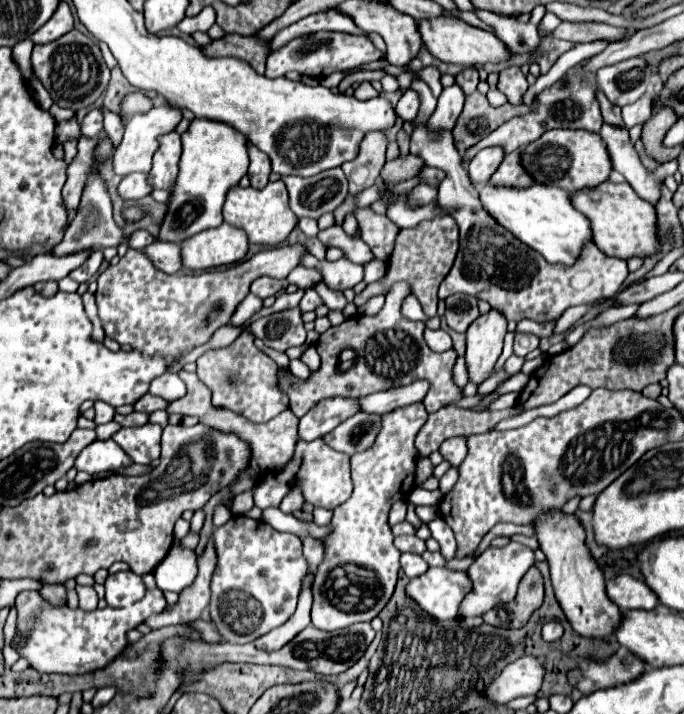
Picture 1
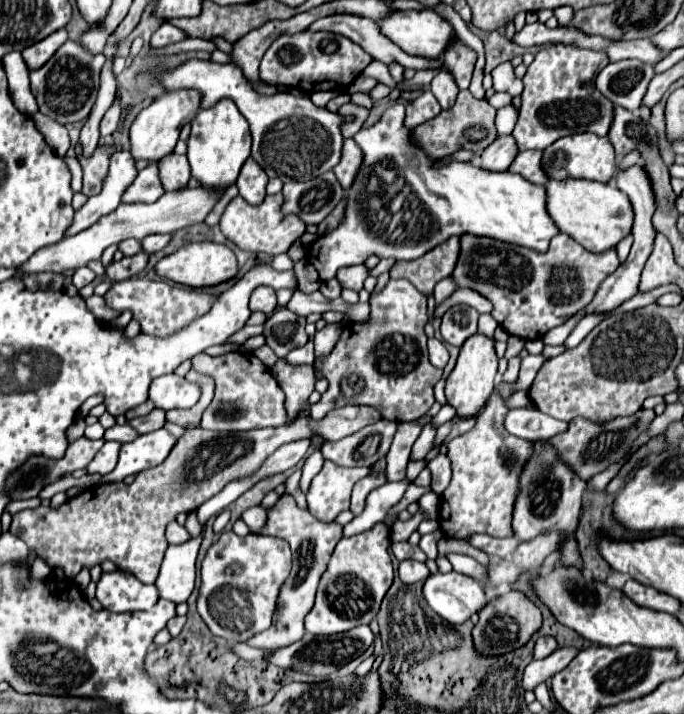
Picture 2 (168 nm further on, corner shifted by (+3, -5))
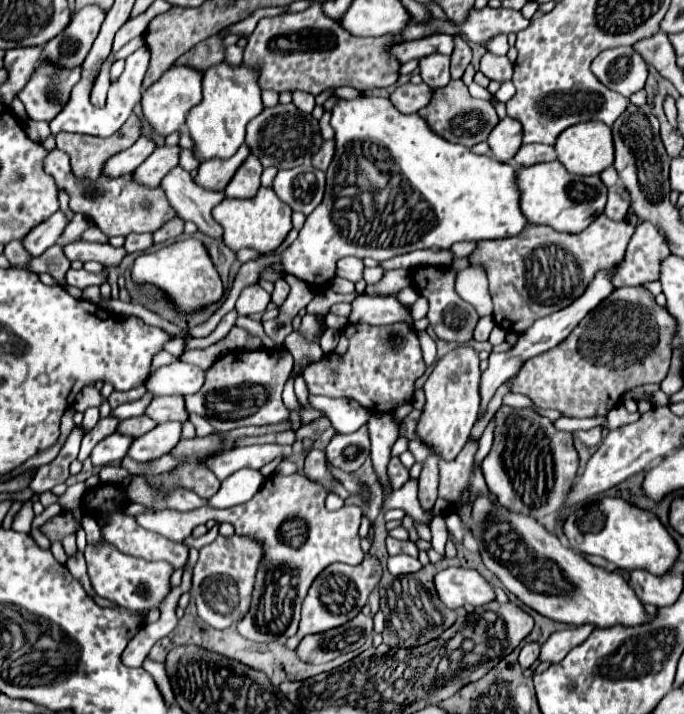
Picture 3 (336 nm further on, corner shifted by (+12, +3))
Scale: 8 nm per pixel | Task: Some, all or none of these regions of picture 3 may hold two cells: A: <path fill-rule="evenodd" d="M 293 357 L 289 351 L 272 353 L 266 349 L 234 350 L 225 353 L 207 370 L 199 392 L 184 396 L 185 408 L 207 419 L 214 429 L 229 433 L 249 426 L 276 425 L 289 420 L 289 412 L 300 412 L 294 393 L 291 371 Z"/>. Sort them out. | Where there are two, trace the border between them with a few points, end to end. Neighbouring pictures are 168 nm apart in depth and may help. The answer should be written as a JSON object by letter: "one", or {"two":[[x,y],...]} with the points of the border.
{"A":{"two":[[292,376],[284,383],[281,393],[283,405],[289,411]]}}

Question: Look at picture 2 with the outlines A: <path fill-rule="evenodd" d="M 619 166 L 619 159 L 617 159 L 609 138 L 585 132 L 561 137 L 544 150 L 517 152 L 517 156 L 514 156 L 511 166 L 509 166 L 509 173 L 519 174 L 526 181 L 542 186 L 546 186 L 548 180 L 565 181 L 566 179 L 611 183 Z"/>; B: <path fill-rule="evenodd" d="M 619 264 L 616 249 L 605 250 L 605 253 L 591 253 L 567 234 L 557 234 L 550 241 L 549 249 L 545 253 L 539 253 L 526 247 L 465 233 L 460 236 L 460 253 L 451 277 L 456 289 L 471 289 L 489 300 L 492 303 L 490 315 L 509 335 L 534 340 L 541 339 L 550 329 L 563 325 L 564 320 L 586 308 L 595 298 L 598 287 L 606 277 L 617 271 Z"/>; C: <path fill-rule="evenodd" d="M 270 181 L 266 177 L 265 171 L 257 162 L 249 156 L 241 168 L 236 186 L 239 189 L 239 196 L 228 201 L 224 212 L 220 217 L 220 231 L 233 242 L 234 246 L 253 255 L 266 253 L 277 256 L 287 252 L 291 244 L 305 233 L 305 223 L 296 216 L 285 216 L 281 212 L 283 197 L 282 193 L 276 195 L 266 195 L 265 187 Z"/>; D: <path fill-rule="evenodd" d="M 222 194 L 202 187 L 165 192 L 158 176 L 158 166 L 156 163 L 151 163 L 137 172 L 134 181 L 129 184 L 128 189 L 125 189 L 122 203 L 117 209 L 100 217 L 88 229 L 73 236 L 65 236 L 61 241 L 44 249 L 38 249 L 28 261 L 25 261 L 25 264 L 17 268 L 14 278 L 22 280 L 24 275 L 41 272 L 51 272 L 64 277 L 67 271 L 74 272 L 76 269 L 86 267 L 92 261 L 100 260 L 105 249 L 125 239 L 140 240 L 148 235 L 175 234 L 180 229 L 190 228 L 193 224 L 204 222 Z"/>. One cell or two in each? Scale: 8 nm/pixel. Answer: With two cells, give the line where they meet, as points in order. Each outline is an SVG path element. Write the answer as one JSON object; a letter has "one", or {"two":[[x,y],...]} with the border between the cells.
{"A":{"two":[[542,150],[540,167],[548,179]]},"B":"one","C":{"two":[[266,195],[259,203],[253,205],[239,196]]},"D":{"two":[[166,192],[150,203],[122,202]]}}

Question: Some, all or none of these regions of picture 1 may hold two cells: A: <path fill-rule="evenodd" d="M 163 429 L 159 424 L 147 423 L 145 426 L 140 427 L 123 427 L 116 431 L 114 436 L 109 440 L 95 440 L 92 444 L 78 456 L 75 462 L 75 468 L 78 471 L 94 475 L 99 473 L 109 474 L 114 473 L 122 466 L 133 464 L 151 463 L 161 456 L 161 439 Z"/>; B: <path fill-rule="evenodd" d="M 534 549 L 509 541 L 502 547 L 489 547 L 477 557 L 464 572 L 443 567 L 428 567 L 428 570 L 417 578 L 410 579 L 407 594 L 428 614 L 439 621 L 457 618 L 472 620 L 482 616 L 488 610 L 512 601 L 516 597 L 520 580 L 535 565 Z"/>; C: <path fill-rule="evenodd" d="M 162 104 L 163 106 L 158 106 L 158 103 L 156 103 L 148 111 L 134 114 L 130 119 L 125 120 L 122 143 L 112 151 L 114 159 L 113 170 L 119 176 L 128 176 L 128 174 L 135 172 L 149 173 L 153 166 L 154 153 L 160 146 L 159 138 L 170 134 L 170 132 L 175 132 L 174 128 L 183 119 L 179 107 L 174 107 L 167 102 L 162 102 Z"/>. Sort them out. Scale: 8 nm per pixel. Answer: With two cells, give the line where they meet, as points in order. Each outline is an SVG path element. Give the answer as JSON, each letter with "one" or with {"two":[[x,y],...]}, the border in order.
{"A":{"two":[[111,438],[122,450],[132,462]]},"B":{"two":[[467,571],[466,573],[472,584],[471,589],[460,603],[459,617]]},"C":"one"}

